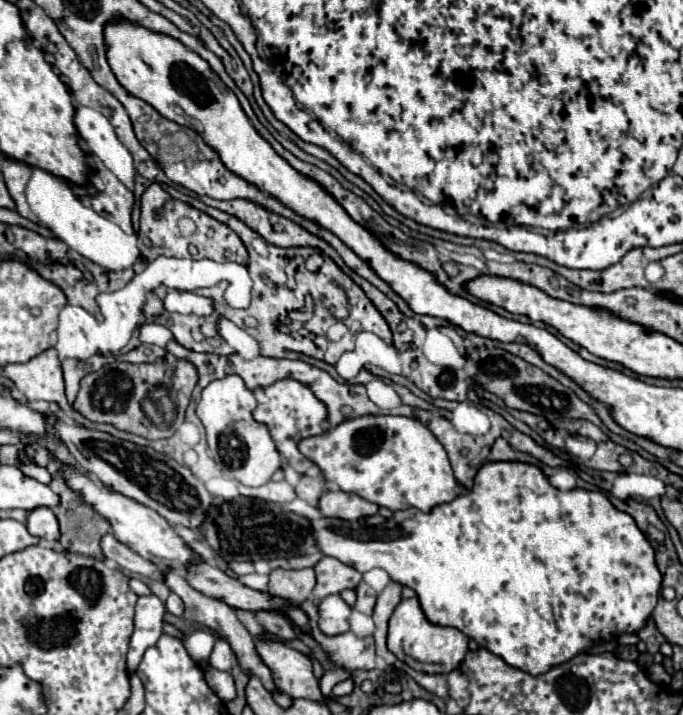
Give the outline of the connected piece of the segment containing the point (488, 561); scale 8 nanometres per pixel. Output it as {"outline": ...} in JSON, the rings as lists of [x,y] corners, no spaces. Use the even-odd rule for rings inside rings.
{"outline":[[[496,461],[496,463],[484,463],[480,471],[474,477],[474,487],[456,497],[450,503],[440,503],[436,505],[430,513],[424,513],[420,509],[406,509],[406,511],[396,511],[392,519],[388,519],[380,527],[370,527],[364,523],[350,523],[344,519],[316,519],[312,521],[312,529],[316,531],[318,539],[318,549],[324,555],[336,557],[342,563],[356,567],[360,573],[366,573],[374,567],[384,569],[392,581],[406,585],[416,591],[418,601],[422,605],[422,611],[426,619],[434,625],[448,625],[460,629],[464,635],[474,639],[480,647],[492,651],[494,655],[502,657],[508,665],[528,671],[530,675],[540,675],[544,671],[550,671],[552,667],[566,663],[568,659],[576,657],[578,653],[584,653],[592,649],[594,645],[600,645],[602,641],[608,641],[610,637],[618,633],[636,633],[646,625],[646,619],[652,615],[658,595],[660,595],[660,581],[662,575],[656,567],[654,561],[654,547],[650,545],[648,537],[636,527],[634,519],[618,511],[608,497],[601,491],[590,491],[582,488],[575,488],[572,491],[560,491],[550,485],[546,475],[530,463],[520,463],[520,461]]]}

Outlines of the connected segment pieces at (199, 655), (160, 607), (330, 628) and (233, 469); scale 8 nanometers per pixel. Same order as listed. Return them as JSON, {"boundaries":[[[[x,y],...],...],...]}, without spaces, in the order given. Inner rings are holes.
{"boundaries":[[[[194,631],[190,635],[184,637],[184,647],[188,651],[188,655],[192,655],[192,659],[196,659],[196,663],[200,665],[208,665],[210,661],[210,653],[214,649],[214,635],[210,631]]],[[[156,595],[138,599],[136,617],[134,617],[134,635],[132,635],[130,651],[128,651],[128,671],[130,673],[138,667],[146,649],[150,649],[164,633],[162,631],[164,613],[166,613],[164,603]]],[[[328,595],[328,599],[320,603],[320,629],[326,635],[338,635],[348,631],[350,613],[352,607],[340,595]]],[[[226,375],[224,379],[212,381],[202,391],[202,397],[196,407],[196,415],[206,427],[210,457],[224,475],[234,477],[248,487],[260,487],[268,483],[272,473],[280,469],[282,463],[282,455],[276,449],[268,427],[252,417],[254,409],[256,409],[254,393],[244,385],[244,381],[238,375]],[[240,449],[244,449],[244,455],[238,455]]]]}

